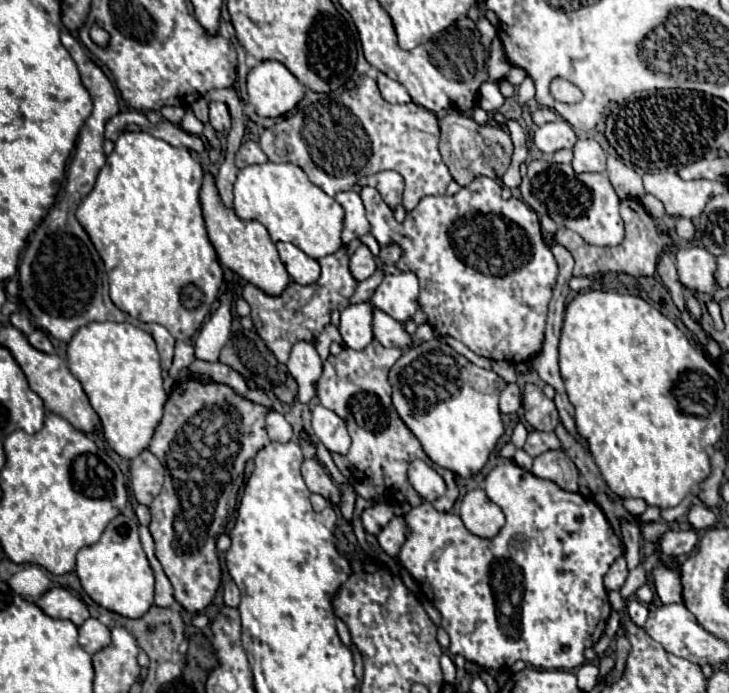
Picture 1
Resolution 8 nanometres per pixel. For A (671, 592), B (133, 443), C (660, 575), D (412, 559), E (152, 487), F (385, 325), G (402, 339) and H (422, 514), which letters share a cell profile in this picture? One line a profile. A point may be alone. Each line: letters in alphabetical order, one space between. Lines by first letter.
A C
B
D H
E
F G

